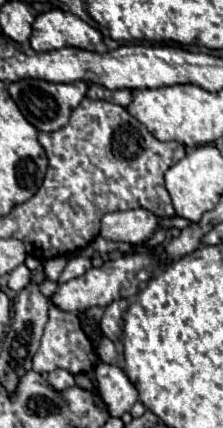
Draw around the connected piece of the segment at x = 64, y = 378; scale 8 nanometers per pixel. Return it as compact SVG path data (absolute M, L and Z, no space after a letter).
M59 368L59 370L51 372L51 374L47 374L47 380L51 382L51 386L53 386L55 390L65 390L65 388L75 386L75 376L69 374L69 372L63 370L63 368Z

